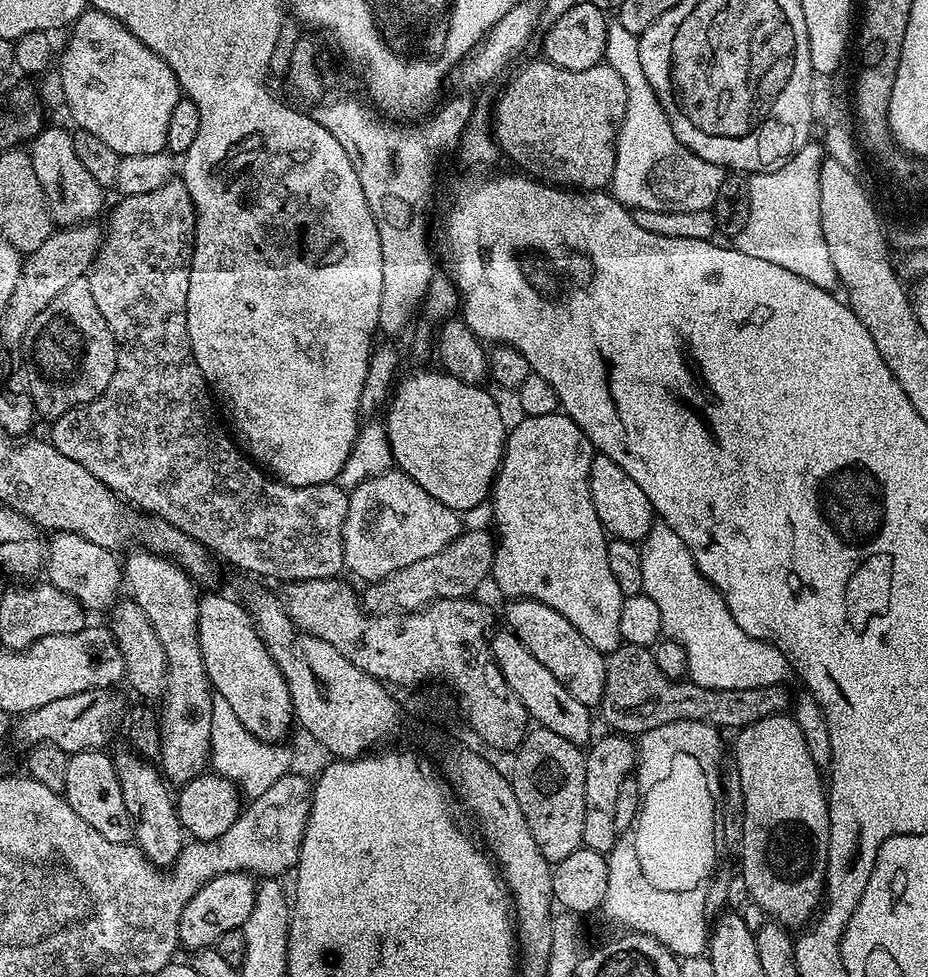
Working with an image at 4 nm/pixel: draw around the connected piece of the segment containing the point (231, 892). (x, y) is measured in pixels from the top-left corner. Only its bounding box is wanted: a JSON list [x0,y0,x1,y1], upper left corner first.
[178,872,257,950]

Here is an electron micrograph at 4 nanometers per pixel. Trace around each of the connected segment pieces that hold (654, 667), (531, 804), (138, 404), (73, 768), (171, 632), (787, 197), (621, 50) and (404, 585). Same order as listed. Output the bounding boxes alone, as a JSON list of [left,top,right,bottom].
[[598,643,790,734],[510,726,586,866],[50,178,349,582],[62,750,133,844],[122,551,214,786],[734,142,838,290],[604,22,726,212],[362,528,496,616]]

